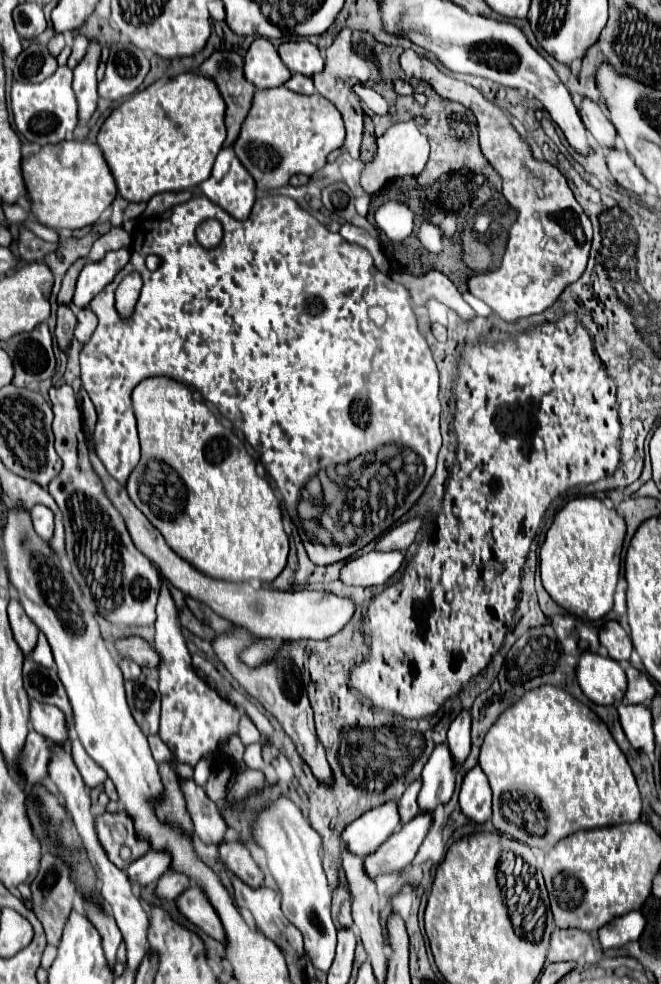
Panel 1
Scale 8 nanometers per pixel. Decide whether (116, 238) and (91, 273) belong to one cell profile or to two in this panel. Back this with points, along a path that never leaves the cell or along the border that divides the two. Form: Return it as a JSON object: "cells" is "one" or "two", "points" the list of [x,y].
{"cells":"two","points":[[89,261],[100,263],[109,251],[120,250],[122,248],[129,248]]}

